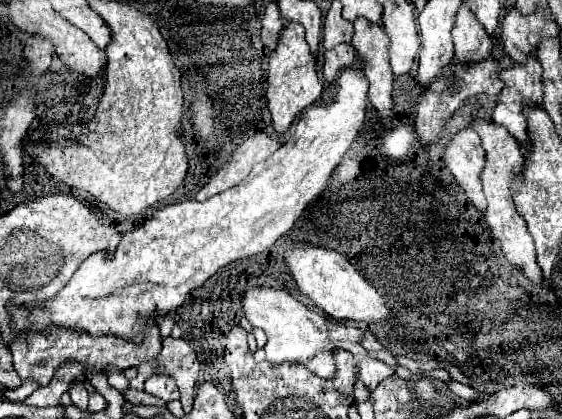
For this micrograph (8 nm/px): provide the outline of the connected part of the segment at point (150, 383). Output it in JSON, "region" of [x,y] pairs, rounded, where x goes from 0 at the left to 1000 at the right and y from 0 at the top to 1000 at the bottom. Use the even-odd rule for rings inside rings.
{"region":[[[267,897],[256,912],[256,931],[278,950],[288,950],[292,959],[299,955],[317,955],[320,936],[317,921],[310,916],[310,907],[302,907],[299,897]]]}

